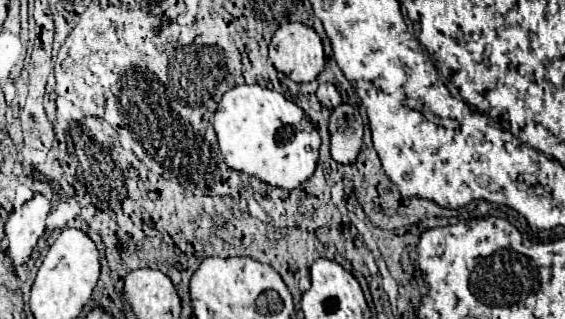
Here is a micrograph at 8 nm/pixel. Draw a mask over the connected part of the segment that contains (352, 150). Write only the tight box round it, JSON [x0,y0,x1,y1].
[330,105,362,163]

